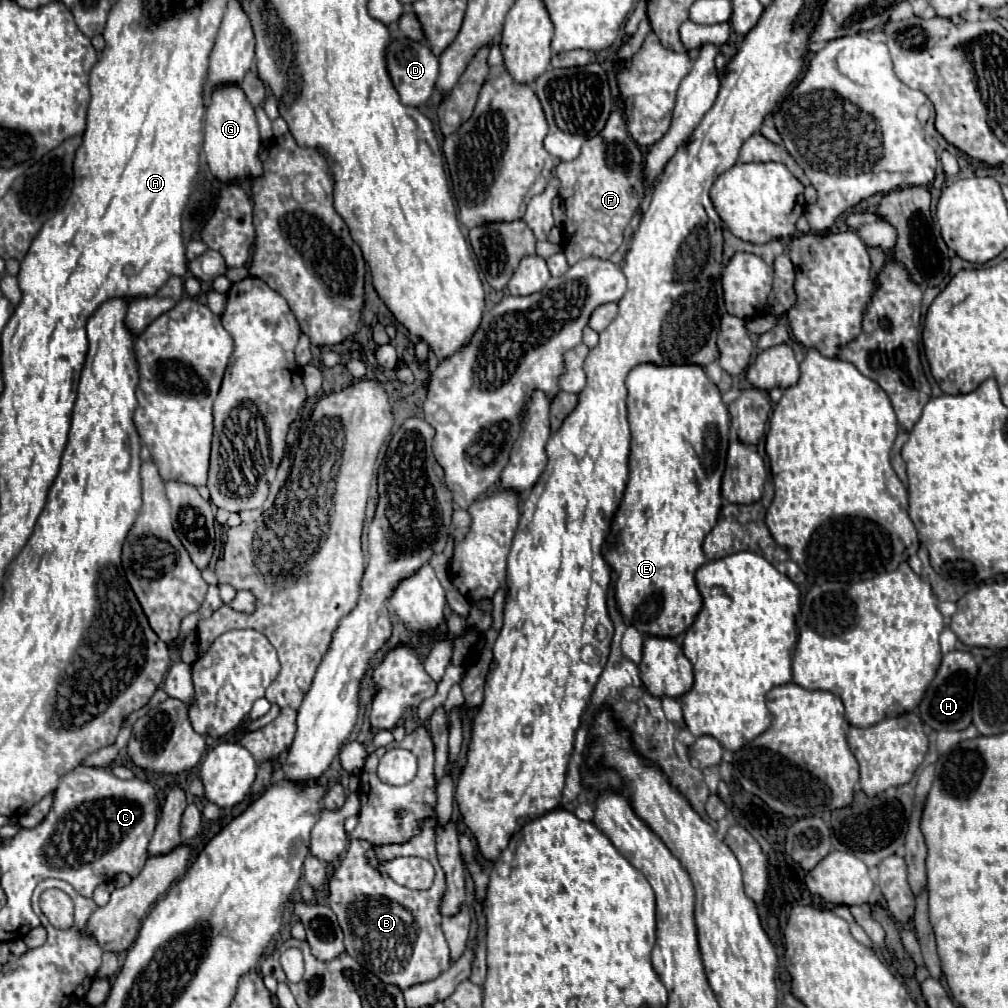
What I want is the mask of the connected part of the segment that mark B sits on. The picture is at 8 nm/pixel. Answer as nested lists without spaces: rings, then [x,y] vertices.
[[[425,821],[423,831],[405,845],[387,845],[387,847],[379,847],[379,851],[377,851],[377,859],[381,863],[393,861],[397,857],[407,857],[407,855],[423,857],[423,859],[431,861],[431,865],[435,867],[435,879],[433,879],[433,885],[425,891],[413,891],[409,887],[403,887],[403,885],[395,883],[391,877],[383,875],[373,865],[369,865],[369,859],[365,857],[365,851],[369,847],[371,845],[367,841],[353,839],[347,849],[347,855],[343,857],[341,865],[335,869],[335,873],[329,881],[329,907],[337,915],[339,925],[343,929],[345,951],[359,965],[363,965],[365,969],[375,973],[383,983],[391,983],[401,989],[407,989],[411,985],[431,981],[431,979],[439,977],[445,969],[449,969],[449,947],[447,947],[447,941],[441,931],[441,913],[439,913],[439,899],[445,891],[445,875],[443,875],[443,869],[435,855],[435,823]]]

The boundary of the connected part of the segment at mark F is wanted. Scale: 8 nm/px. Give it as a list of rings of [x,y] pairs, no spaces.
[[[615,107],[605,129],[585,141],[577,159],[561,161],[555,167],[555,175],[559,179],[559,197],[567,213],[563,229],[563,253],[567,263],[575,265],[585,257],[609,259],[623,243],[623,229],[643,197],[643,155],[627,131],[623,107]]]

